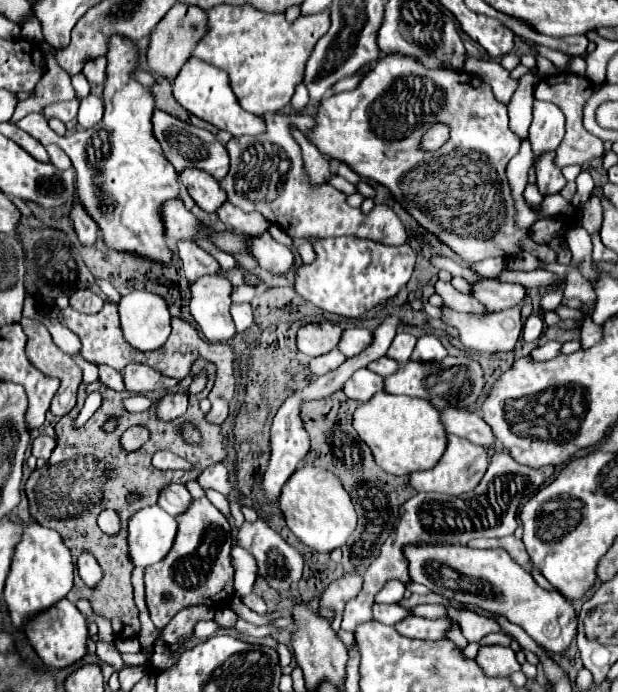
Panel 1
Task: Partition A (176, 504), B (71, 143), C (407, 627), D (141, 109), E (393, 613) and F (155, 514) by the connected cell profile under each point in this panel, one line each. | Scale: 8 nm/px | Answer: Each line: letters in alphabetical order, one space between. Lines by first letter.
A
B D
C
E
F

